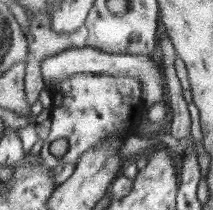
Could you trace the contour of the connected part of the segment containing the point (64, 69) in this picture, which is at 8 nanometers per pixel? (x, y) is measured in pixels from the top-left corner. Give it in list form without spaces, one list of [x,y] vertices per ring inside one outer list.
[[[95,47],[67,49],[58,55],[46,58],[42,62],[42,73],[47,87],[50,88],[53,88],[54,84],[68,80],[70,76],[80,72],[99,72],[111,76],[135,78],[142,84],[143,107],[149,110],[151,104],[161,101],[165,89],[165,84],[163,84],[165,82],[164,76],[161,76],[159,66],[152,57],[151,54],[149,56],[146,54],[113,54]]]

